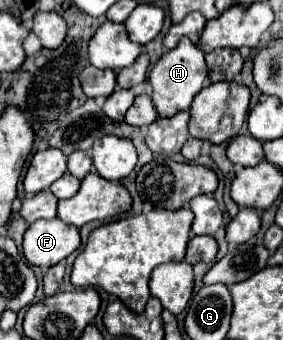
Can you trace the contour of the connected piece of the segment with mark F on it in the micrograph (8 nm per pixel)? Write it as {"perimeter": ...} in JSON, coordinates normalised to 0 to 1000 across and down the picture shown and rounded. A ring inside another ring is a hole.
{"perimeter":[[[205,641],[134,647],[85,688],[85,753],[99,776],[141,788],[177,788],[233,765],[276,724],[276,671]]]}

